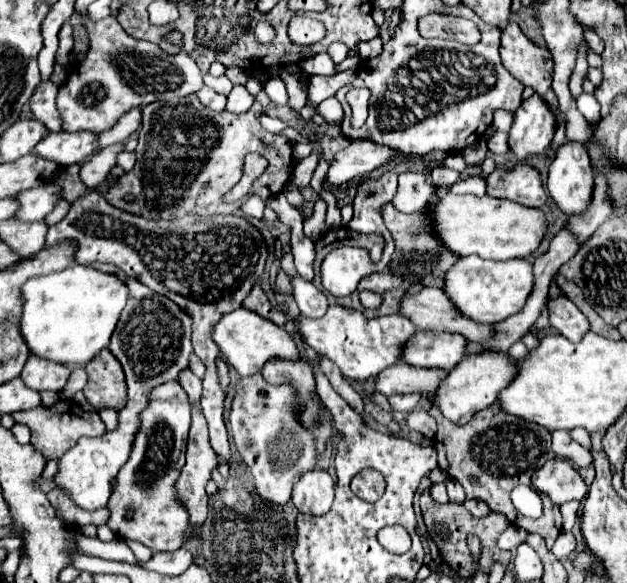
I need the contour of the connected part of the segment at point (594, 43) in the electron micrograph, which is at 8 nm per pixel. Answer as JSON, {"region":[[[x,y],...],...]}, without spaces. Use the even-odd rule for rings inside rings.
{"region":[[[585,29],[585,31],[583,31],[583,37],[585,37],[585,41],[587,41],[589,49],[593,49],[595,53],[601,53],[601,51],[603,51],[603,41],[599,39],[599,35],[597,35],[595,31]]]}

